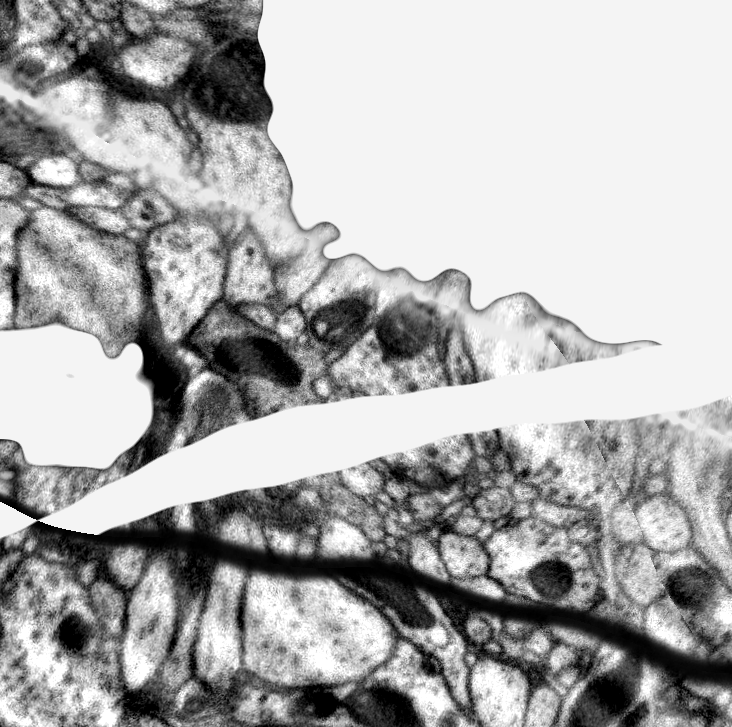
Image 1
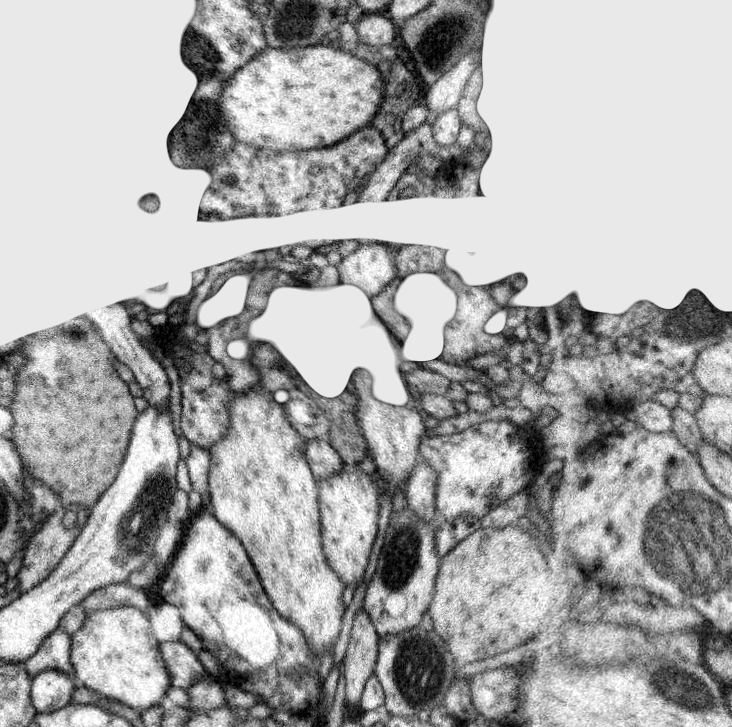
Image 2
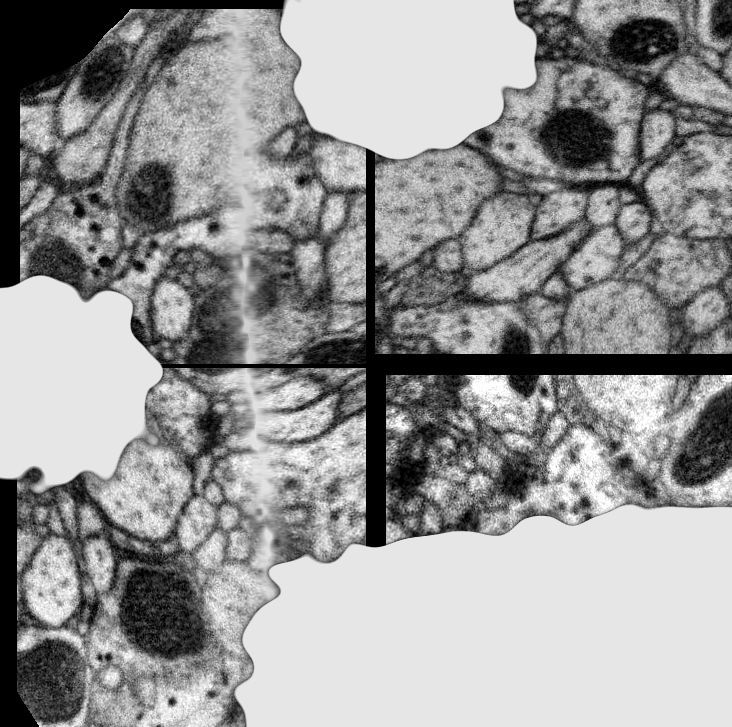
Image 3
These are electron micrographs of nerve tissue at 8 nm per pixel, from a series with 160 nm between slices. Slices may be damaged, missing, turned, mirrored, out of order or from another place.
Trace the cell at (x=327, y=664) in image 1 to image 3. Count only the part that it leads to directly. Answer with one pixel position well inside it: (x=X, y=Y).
(x=130, y=470)

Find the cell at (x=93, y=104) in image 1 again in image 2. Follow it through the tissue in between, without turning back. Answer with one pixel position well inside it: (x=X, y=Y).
(x=112, y=655)

